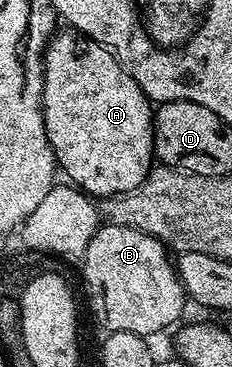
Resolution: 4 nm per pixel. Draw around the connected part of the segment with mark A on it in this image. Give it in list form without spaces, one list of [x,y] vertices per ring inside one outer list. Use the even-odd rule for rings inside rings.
[[[62,28],[46,45],[42,72],[42,115],[48,132],[48,144],[54,153],[57,169],[67,174],[69,181],[83,194],[95,199],[123,194],[149,176],[155,165],[154,110],[146,93],[128,76],[128,72],[99,42],[73,28]]]

